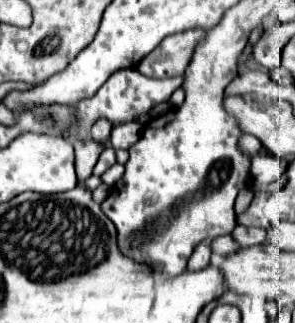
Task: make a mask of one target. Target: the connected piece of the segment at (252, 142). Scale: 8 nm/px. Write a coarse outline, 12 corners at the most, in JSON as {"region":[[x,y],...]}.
{"region":[[243,135],[239,147],[245,153],[257,155],[261,143],[255,135]]}

